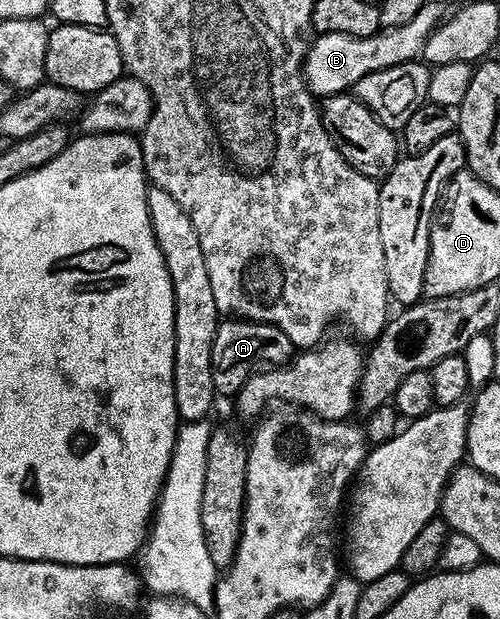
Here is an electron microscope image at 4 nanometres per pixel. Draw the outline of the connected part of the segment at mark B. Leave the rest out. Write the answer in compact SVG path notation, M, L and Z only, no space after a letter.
M411 21L403 27L381 29L375 35L367 37L347 35L346 32L320 33L310 42L305 53L302 65L305 85L316 98L324 99L350 90L359 79L374 74L375 71L416 60L424 52L428 39L421 31L423 29Z

